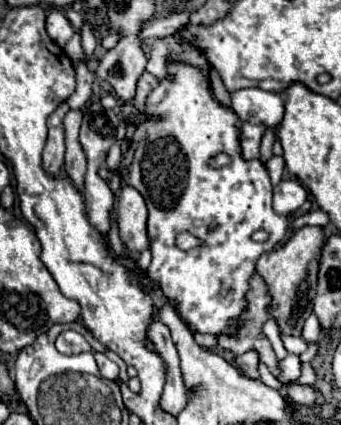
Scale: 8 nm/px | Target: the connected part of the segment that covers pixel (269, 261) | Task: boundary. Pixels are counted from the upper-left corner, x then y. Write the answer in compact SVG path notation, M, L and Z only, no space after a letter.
M305 225L297 229L283 245L279 245L279 249L273 249L271 253L261 255L261 259L257 261L257 273L265 279L273 297L273 307L269 315L279 321L283 333L301 335L303 323L313 311L323 243L325 243L323 229Z

